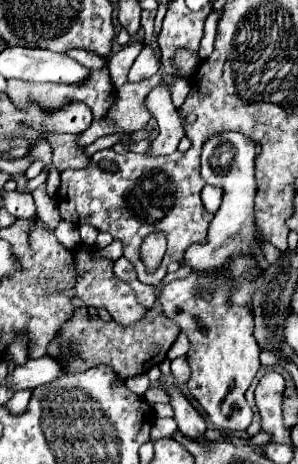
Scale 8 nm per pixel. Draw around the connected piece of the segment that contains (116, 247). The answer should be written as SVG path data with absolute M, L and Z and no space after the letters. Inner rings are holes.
M113 240L107 248L103 248L103 250L93 250L93 248L87 248L89 252L93 252L93 256L103 256L103 258L107 258L107 260L111 260L111 262L115 262L117 258L121 258L123 256L123 244L119 242L119 240Z

